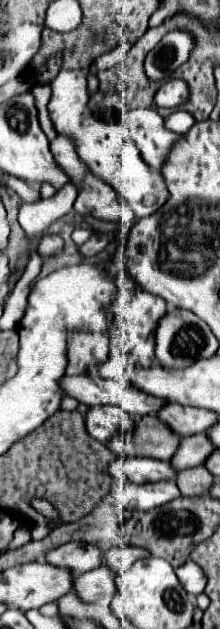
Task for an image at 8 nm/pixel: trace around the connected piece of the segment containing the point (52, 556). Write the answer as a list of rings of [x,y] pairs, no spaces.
[[[66,543],[46,553],[46,563],[68,569],[72,575],[80,575],[102,565],[102,551],[88,543]]]

